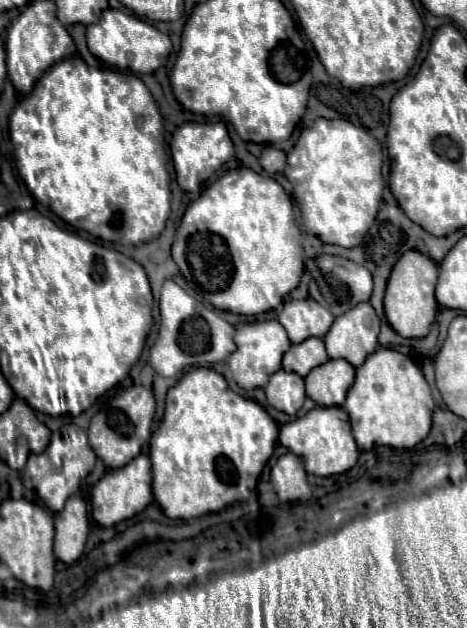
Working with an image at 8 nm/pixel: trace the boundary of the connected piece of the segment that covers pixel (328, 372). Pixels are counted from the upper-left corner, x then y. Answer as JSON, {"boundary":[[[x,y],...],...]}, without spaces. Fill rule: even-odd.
{"boundary":[[[328,360],[306,376],[306,394],[320,406],[342,406],[354,366],[344,360]]]}

